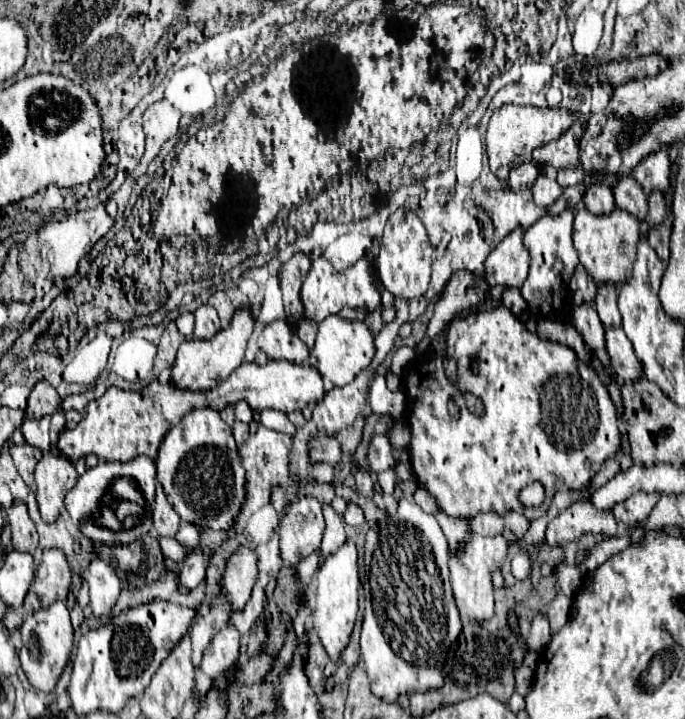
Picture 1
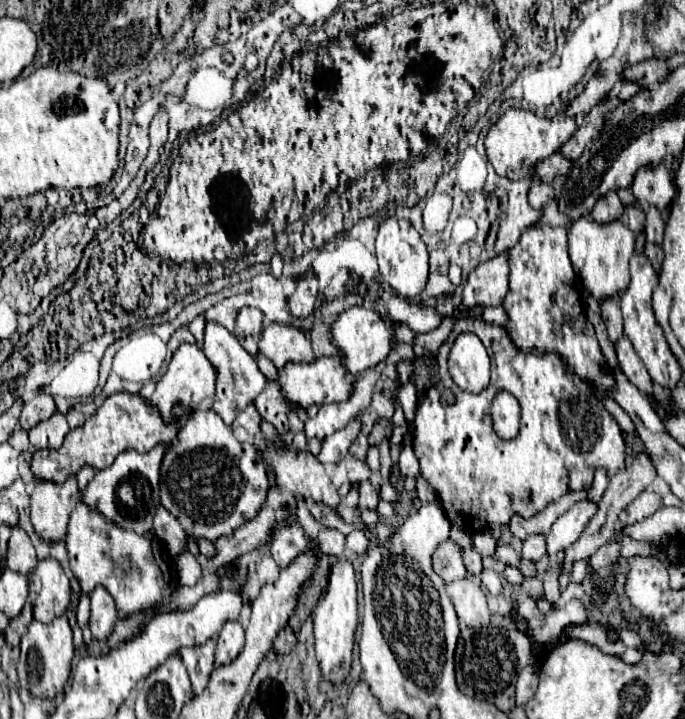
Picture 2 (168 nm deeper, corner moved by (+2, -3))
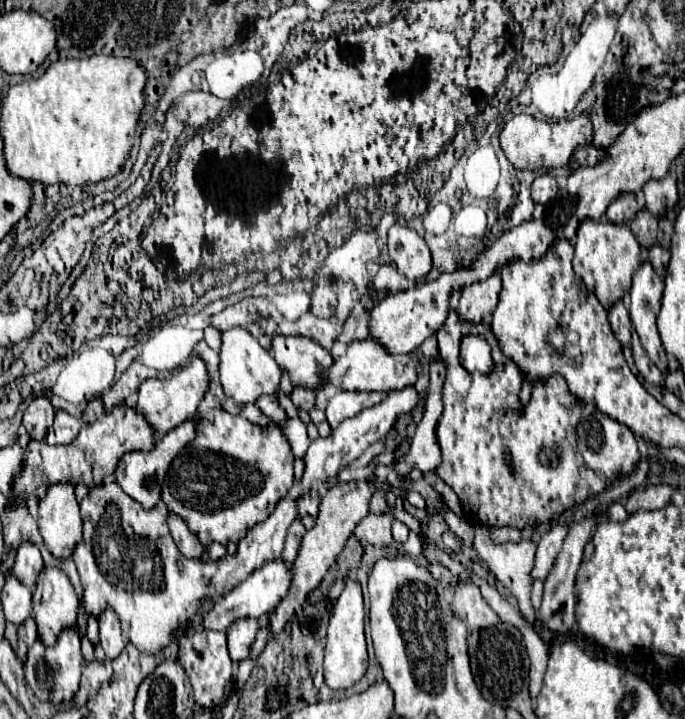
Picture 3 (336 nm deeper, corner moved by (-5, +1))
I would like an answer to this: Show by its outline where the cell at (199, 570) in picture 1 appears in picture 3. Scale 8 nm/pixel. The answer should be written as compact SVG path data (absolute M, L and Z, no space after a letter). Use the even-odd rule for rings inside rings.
M311 490L307 496L303 496L303 500L299 502L299 516L311 514L315 518L319 514L319 500L321 500L319 490Z

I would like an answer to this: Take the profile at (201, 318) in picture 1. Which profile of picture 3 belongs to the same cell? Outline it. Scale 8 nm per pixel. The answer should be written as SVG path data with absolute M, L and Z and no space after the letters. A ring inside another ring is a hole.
M231 328L223 332L223 348L221 348L221 384L229 398L237 404L253 404L261 394L271 394L279 390L279 380L283 370L275 362L275 358L265 350L247 330Z

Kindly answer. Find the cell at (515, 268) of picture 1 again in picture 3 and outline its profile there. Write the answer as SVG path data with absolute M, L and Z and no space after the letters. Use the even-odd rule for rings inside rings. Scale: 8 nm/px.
M495 272L491 278L471 284L461 294L461 300L455 312L459 314L459 320L477 324L495 310L497 302L499 302L499 274Z

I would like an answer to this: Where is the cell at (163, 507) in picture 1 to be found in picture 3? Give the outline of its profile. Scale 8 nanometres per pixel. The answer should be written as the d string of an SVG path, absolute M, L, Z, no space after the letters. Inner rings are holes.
M169 516L167 522L169 522L173 540L175 540L177 548L181 550L181 554L187 558L201 558L205 548L203 548L203 544L199 544L197 536L189 532L187 524L183 524L183 520L179 520L179 516Z

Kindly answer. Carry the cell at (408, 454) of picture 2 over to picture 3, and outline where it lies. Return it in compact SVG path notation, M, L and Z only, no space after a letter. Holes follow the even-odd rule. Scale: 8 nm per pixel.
M441 360L431 362L431 384L429 384L427 400L425 400L423 418L417 424L417 432L411 440L409 454L405 454L395 464L395 470L403 476L407 476L411 468L419 468L421 472L435 472L437 466L441 464L441 450L439 450L439 442L435 436L435 426L443 412L443 402L441 402L443 380L445 380L443 362Z

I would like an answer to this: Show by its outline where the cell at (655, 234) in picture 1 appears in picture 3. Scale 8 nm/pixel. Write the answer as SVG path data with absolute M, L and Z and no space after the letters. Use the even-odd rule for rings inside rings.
M655 244L655 246L649 250L649 262L651 262L653 270L657 272L657 276L659 276L659 278L665 278L667 264L669 264L669 252L663 250L659 244Z

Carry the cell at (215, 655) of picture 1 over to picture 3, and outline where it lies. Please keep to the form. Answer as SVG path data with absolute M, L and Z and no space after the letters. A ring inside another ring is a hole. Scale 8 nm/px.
M243 618L233 622L227 628L227 640L229 640L229 654L233 664L239 664L241 660L245 660L249 656L249 648L255 642L259 624L253 618Z

